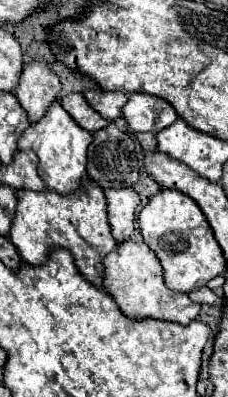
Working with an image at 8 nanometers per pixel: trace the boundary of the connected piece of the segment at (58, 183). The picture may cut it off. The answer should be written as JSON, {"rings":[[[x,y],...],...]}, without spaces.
{"rings":[[[55,102],[43,120],[31,124],[27,132],[23,132],[17,144],[19,150],[33,150],[39,156],[39,174],[49,190],[55,190],[57,194],[69,194],[81,186],[81,180],[87,174],[87,148],[91,140],[91,134],[77,126],[73,118],[63,110],[63,106]]]}

